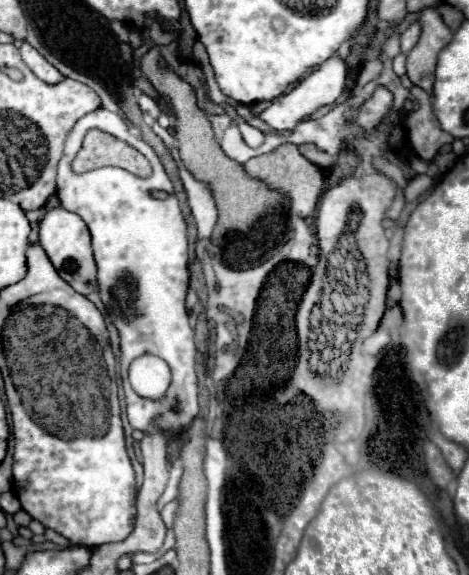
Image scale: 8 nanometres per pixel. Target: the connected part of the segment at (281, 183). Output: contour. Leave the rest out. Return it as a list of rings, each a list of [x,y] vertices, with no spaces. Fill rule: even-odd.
[[[283,144],[283,146],[275,148],[269,154],[251,158],[243,166],[245,166],[247,174],[251,174],[251,178],[263,180],[271,188],[275,188],[275,190],[279,190],[283,194],[289,194],[291,200],[293,200],[293,212],[297,216],[307,218],[307,216],[313,216],[315,214],[317,202],[319,202],[321,192],[323,192],[323,172],[321,172],[319,166],[311,164],[309,160],[305,160],[295,144]],[[311,206],[313,206],[313,210],[311,210]]]

